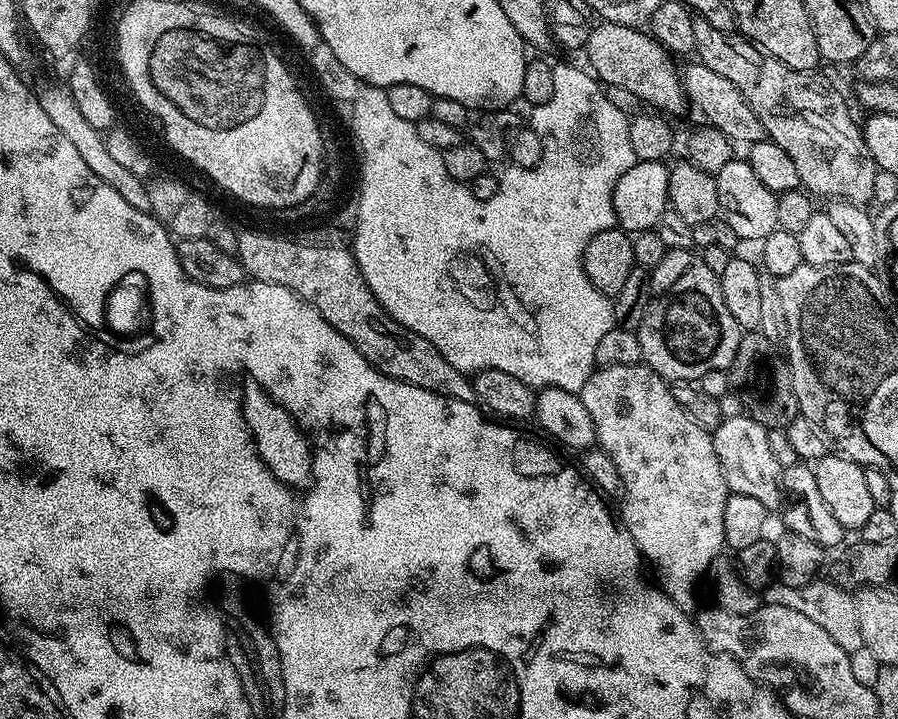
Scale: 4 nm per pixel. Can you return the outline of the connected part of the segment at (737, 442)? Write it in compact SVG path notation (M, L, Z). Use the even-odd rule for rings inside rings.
M748 414L727 417L720 423L718 430L711 433L720 472L728 483L729 493L737 492L746 494L749 498L758 498L762 506L776 510L782 504L782 464L776 461L776 452L772 449L768 436L769 429L759 419Z

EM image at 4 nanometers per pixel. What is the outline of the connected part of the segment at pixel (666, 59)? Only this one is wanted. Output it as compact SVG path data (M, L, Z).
M597 23L597 28L587 33L587 67L597 80L605 85L617 84L632 90L640 101L662 114L673 112L680 116L690 101L685 95L681 73L672 65L673 57L668 49L653 40L647 31L640 28L627 28L621 24Z

